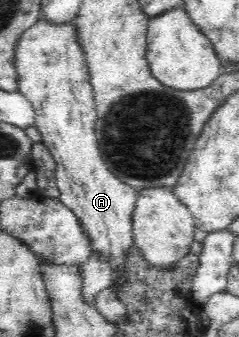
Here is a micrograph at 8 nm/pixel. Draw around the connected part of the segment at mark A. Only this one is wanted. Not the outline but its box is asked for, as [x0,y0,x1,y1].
[16,16,139,295]

